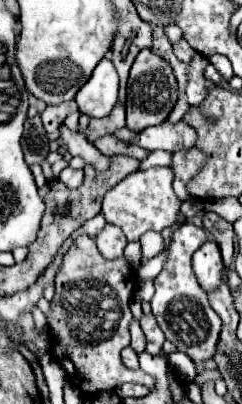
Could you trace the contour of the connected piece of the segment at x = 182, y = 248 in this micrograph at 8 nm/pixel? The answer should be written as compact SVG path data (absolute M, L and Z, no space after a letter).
M180 224L174 230L172 242L168 246L170 258L166 260L162 272L154 280L155 293L150 302L152 314L156 316L160 330L166 334L166 340L170 340L180 352L192 358L192 362L198 368L198 374L204 372L202 364L208 358L214 358L218 336L220 336L220 326L222 326L220 316L210 308L206 290L200 288L196 274L192 270L192 254L204 242L206 242L206 232L196 224Z

